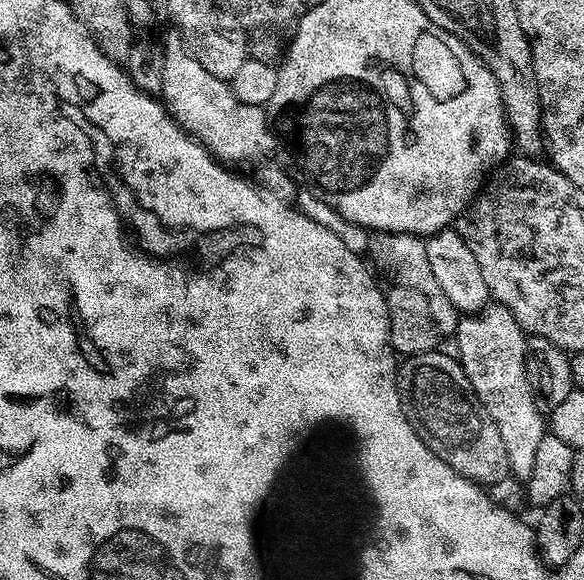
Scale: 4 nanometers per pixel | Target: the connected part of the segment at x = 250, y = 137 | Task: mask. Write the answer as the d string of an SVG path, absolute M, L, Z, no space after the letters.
M173 28L167 30L161 60L164 84L160 98L172 117L223 164L238 168L241 162L258 162L268 157L274 150L276 135L267 111L256 104L236 100L229 81L212 76L200 60L191 56L182 35Z

